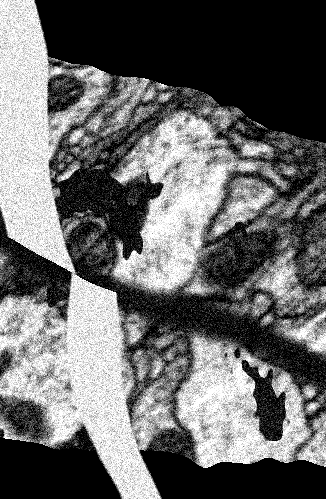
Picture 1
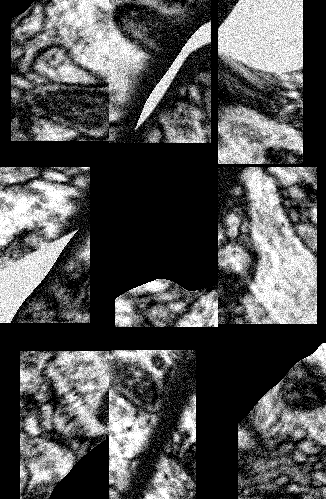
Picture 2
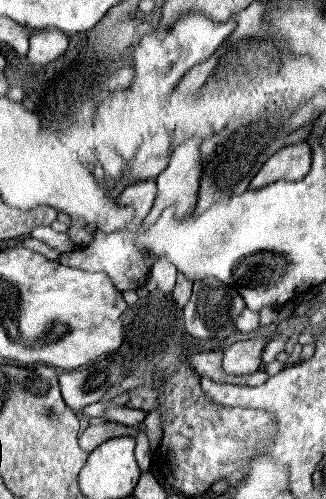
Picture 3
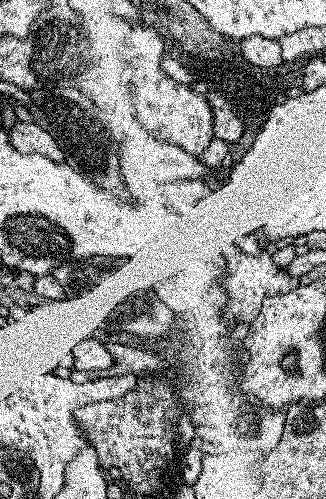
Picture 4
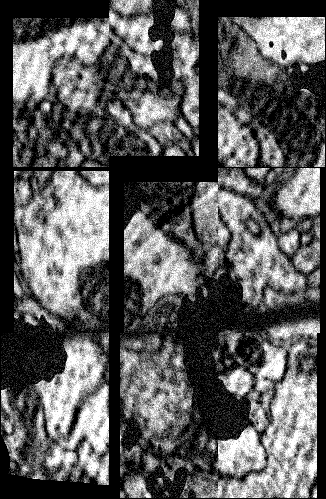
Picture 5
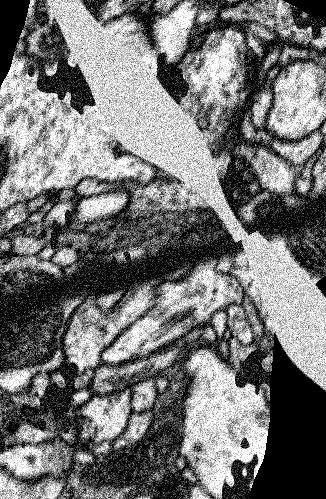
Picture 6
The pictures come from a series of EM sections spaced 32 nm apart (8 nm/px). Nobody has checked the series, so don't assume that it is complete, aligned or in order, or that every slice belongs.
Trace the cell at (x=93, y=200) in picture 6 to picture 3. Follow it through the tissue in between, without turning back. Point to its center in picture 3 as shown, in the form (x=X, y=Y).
(x=243, y=357)

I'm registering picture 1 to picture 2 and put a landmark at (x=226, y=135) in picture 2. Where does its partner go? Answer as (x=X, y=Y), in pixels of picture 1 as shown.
(x=39, y=318)

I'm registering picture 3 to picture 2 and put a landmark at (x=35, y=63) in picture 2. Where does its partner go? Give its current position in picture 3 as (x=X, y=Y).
(x=306, y=147)

